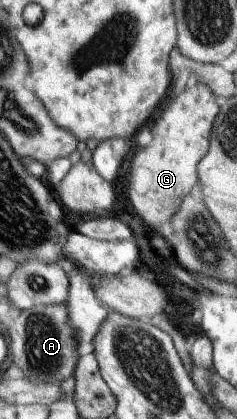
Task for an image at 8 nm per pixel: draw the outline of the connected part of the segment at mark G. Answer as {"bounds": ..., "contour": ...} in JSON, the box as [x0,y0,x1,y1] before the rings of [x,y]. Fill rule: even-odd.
{"bounds":[128,80,219,230],"contour":[[[193,80],[174,97],[172,103],[156,117],[152,127],[152,145],[136,153],[132,161],[128,197],[136,214],[152,230],[172,221],[182,199],[196,185],[197,165],[208,151],[210,127],[219,104],[208,85]]]}

